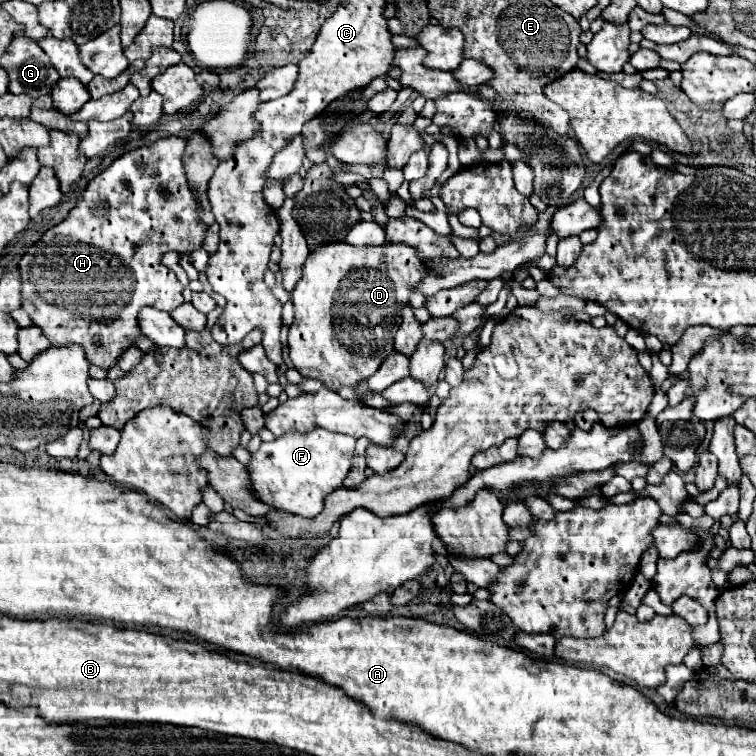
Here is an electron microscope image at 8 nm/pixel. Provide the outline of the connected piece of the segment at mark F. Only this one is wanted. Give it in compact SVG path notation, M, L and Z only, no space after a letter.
M316 428L306 434L292 432L276 438L274 442L262 442L246 464L250 476L248 490L252 490L256 500L268 506L302 518L316 518L324 508L324 498L344 482L354 456L354 444L354 438L328 432L324 428Z

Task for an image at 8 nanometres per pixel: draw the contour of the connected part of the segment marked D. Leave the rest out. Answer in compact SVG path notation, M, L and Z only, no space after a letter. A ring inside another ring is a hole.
M338 242L314 248L304 264L302 280L292 292L296 320L290 326L288 346L294 368L304 378L320 380L328 390L334 392L342 386L356 388L362 380L378 370L388 354L394 352L392 338L400 326L400 312L426 272L428 270L424 268L424 262L418 258L416 250L404 244L348 246L346 242Z

